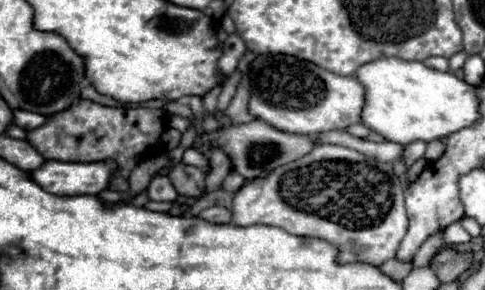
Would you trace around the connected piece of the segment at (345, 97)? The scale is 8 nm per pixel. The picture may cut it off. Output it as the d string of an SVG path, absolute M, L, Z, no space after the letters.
M258 56L250 68L250 112L270 126L292 134L322 134L346 130L362 122L366 94L354 76L338 76L294 56Z

